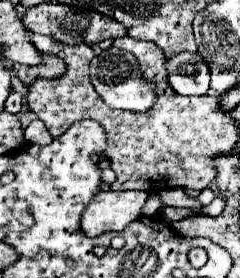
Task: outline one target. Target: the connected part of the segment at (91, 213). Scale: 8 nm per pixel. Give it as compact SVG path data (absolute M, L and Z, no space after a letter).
M99 190L87 204L81 216L81 228L87 236L101 236L105 232L119 232L129 222L141 216L141 206L147 200L147 192L139 190Z

